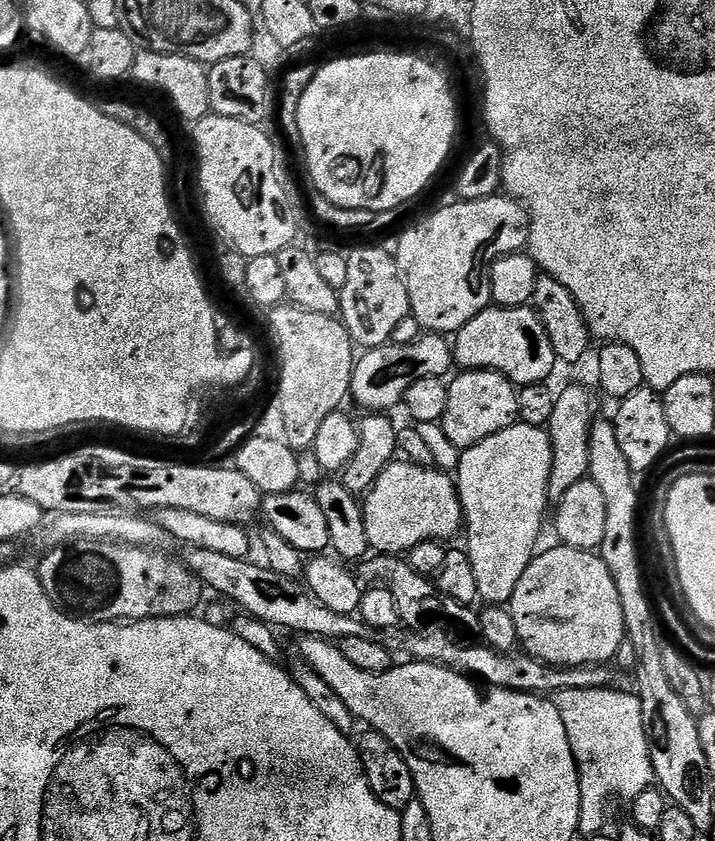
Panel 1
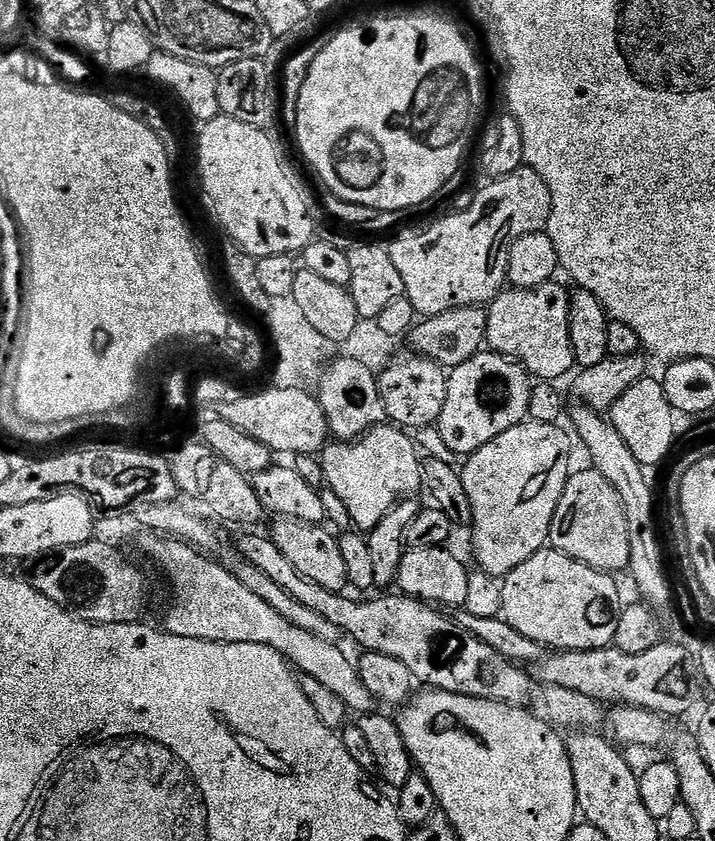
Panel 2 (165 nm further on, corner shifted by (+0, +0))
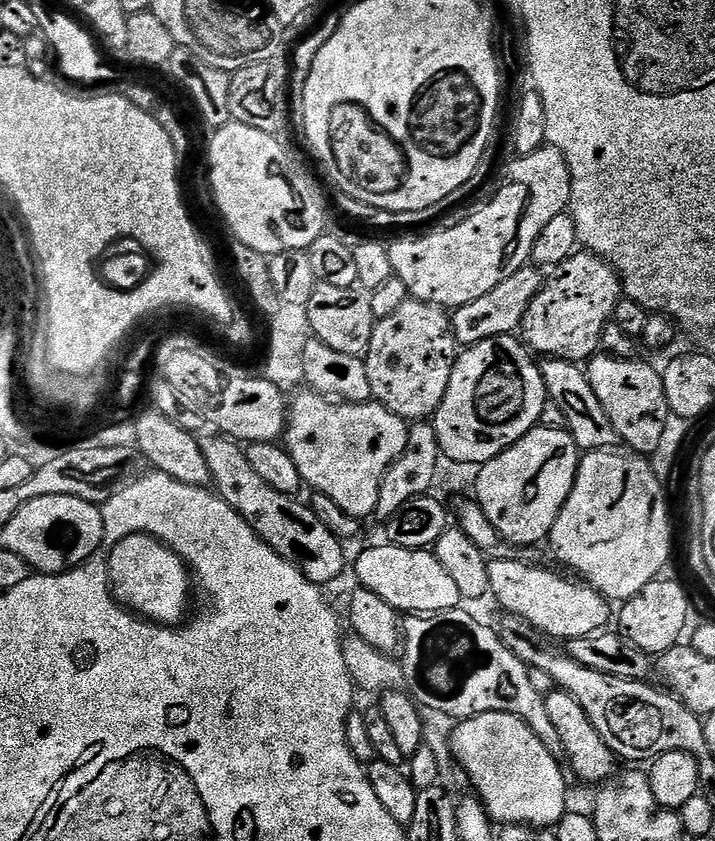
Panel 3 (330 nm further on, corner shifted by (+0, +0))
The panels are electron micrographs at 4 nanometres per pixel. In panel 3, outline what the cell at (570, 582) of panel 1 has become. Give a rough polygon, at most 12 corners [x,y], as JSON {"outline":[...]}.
{"outline":[[489,559],[505,613],[560,642],[609,627],[601,592],[540,564]]}

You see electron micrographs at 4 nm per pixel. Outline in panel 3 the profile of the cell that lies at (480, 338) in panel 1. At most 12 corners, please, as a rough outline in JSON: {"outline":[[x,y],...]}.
{"outline":[[577,250],[518,329],[533,353],[587,362],[622,299],[615,268]]}

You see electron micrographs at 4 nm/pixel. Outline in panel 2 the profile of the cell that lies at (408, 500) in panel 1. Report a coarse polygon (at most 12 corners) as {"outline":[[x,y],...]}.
{"outline":[[372,428],[322,453],[323,483],[367,534],[422,488],[418,444]]}

